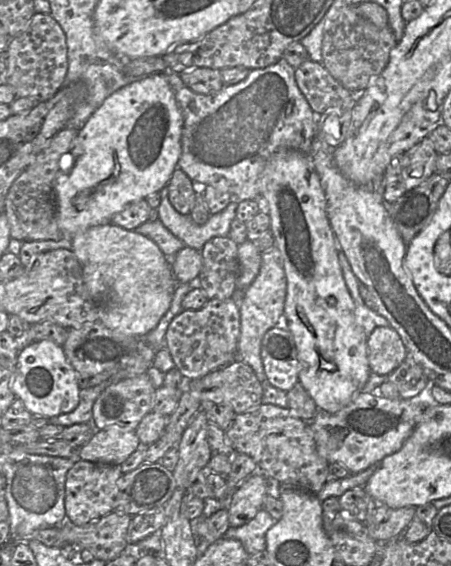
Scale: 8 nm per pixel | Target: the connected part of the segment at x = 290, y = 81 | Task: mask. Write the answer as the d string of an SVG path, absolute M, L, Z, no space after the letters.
M284 58L265 68L250 70L241 82L224 86L211 95L190 90L179 74L164 73L174 91L183 116L181 155L177 164L197 186L212 185L221 192L231 194L231 202L254 200L260 195L258 179L269 159L281 149L310 153L311 144L318 133L318 117L300 91L295 80L295 68Z

